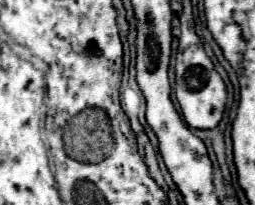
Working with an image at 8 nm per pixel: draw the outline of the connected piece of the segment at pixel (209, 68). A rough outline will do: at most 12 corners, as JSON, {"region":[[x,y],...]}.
{"region":[[181,16],[175,98],[191,128],[215,128],[227,88]]}

